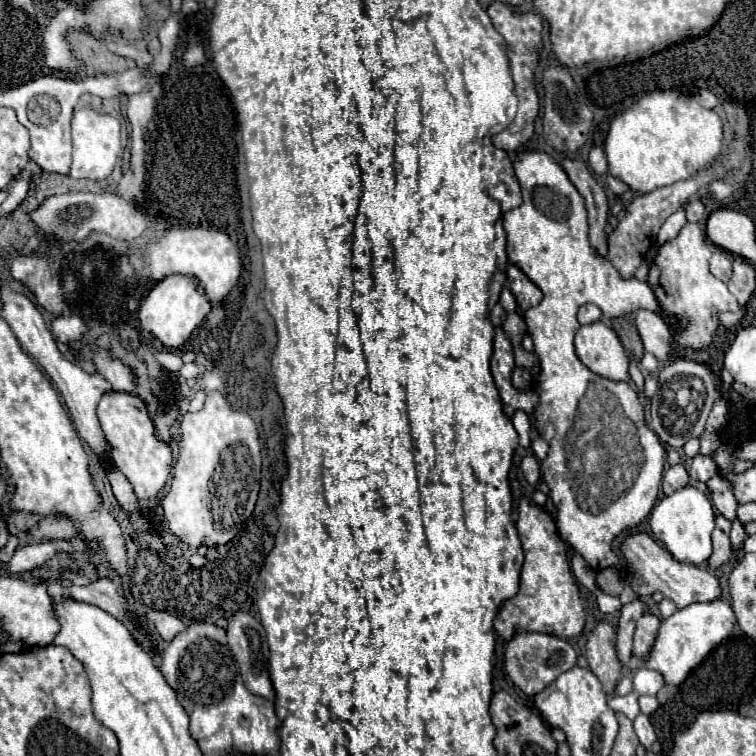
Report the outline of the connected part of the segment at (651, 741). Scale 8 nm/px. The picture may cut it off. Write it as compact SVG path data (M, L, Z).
M639 714L635 720L633 720L633 728L635 728L635 734L639 736L639 742L647 748L647 750L653 750L653 752L661 752L661 746L657 742L657 736L655 736L655 730L649 722L649 716L645 714Z

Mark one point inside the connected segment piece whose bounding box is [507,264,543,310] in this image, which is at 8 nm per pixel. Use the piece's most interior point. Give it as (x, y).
(527, 295)

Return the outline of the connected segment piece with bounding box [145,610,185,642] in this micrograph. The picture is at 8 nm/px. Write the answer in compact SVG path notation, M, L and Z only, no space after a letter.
M149 610L145 614L145 618L155 626L155 630L159 632L159 636L165 640L165 642L171 642L175 638L175 634L179 634L181 630L185 630L185 624L171 616L169 612L157 612L157 610Z

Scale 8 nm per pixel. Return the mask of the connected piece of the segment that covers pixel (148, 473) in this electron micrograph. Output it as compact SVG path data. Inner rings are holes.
M105 392L103 398L99 400L97 416L107 436L107 442L113 448L111 450L113 460L133 484L137 498L149 500L149 498L155 498L161 490L165 490L167 480L171 476L171 468L173 468L171 466L173 450L169 444L159 440L155 432L155 424L147 412L147 404L139 396L129 392Z

